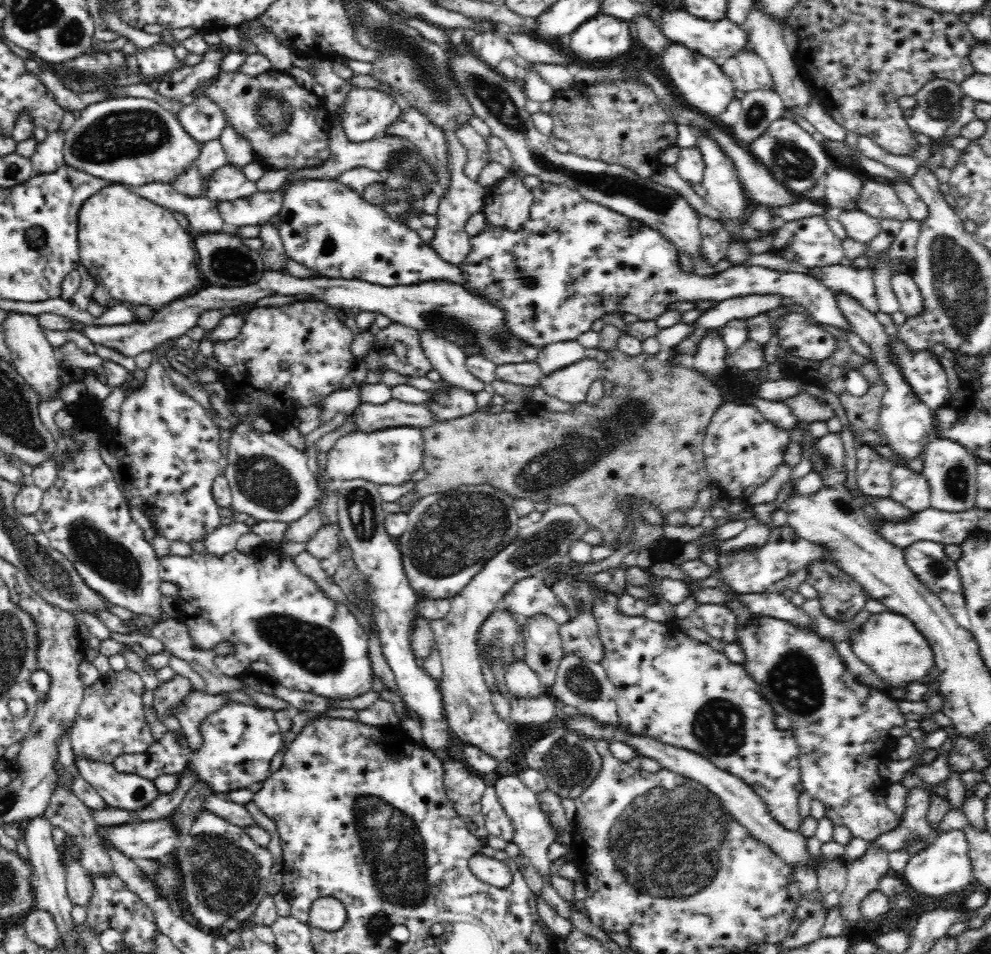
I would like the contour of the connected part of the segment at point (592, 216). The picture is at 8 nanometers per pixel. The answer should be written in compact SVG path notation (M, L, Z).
M542 181L531 191L533 200L529 219L515 231L486 225L480 234L470 237L470 252L459 266L466 277L463 288L502 309L510 335L532 347L542 349L553 343L575 340L580 334L591 330L594 320L608 313L622 312L624 315L634 315L638 320L655 320L674 302L712 300L718 303L738 296L749 297L750 294L778 294L783 298L792 298L793 304L802 306L816 323L841 337L851 328L850 322L837 306L835 295L813 276L748 265L731 267L716 277L686 273L679 265L677 247L662 233L643 222L586 200L577 190L564 185Z

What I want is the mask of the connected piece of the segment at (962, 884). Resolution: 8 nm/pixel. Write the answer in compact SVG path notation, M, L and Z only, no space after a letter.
M964 831L940 832L934 841L917 854L913 854L901 874L908 889L928 897L939 897L950 893L962 892L975 881L973 868L968 854L969 846Z

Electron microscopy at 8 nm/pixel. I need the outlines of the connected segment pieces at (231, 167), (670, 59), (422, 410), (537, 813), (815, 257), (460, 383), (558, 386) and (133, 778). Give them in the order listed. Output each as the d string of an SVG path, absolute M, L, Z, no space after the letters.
M226 164L214 169L205 178L202 186L202 195L216 203L246 198L257 191L256 183L246 178L240 167L234 164Z
M666 42L666 48L659 54L662 57L664 71L669 74L676 85L676 90L682 100L686 100L688 106L698 110L706 116L716 118L726 110L727 104L734 100L734 85L732 79L722 71L719 61L710 59L699 52L686 48L683 44Z
M395 399L380 405L361 403L350 418L354 419L354 431L362 432L399 426L422 429L438 421L424 403L411 404Z
M503 774L498 776L496 782L493 784L495 786L495 792L498 796L498 800L506 815L510 818L512 822L512 827L514 828L513 842L516 843L523 854L528 856L530 862L536 868L538 874L542 878L544 887L541 891L542 899L546 900L546 903L556 911L563 919L570 919L570 904L560 897L560 894L552 887L550 883L550 859L548 859L547 850L550 843L553 843L559 832L556 831L554 825L550 825L548 821L548 815L541 810L539 800L537 799L537 794L532 790L528 789L521 781L518 775L508 776Z
M818 215L786 221L777 230L777 233L773 234L772 252L780 258L798 262L807 269L838 265L842 257L845 256L843 240L833 233L827 223L827 218Z
M432 330L420 331L420 341L426 358L433 369L438 370L441 378L472 394L490 389L489 385L478 380L467 368L467 354L456 344L445 340Z
M586 357L560 370L554 370L552 374L543 375L538 384L542 385L548 397L575 406L586 401L590 384L602 377L603 371L603 363Z
M76 758L76 769L86 783L92 785L109 807L136 812L149 806L160 796L154 781L138 775L120 774L112 763Z

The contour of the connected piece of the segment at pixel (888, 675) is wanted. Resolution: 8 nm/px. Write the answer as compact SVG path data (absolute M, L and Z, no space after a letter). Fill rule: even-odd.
M894 611L871 614L857 631L854 630L849 643L856 656L868 664L888 687L904 688L934 671L934 655L926 637L911 620Z

